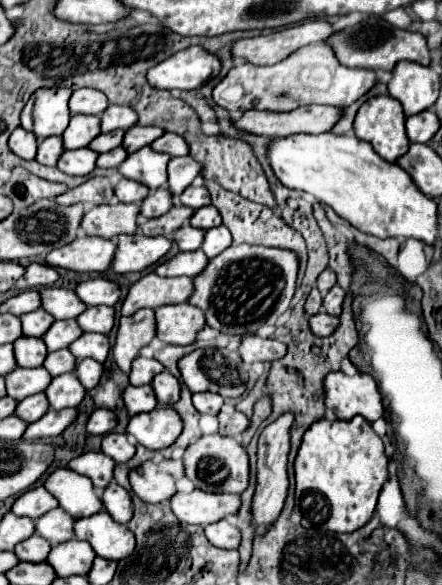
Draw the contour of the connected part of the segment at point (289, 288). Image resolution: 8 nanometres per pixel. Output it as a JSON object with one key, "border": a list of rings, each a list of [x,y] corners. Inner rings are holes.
{"border":[[[232,244],[212,258],[194,280],[190,304],[206,314],[206,324],[226,334],[254,334],[260,326],[274,324],[284,314],[294,296],[298,276],[298,254],[284,248]]]}

